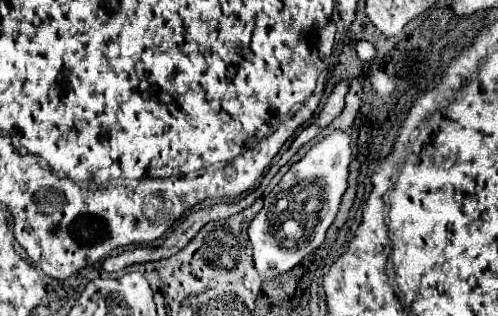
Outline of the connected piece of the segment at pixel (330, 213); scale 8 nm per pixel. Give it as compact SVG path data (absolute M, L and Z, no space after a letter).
M336 130L314 144L302 160L292 164L280 184L264 196L264 206L248 228L254 248L254 264L262 278L270 280L292 270L304 256L324 242L324 234L332 226L340 208L340 198L346 192L350 156L350 136L344 130Z

